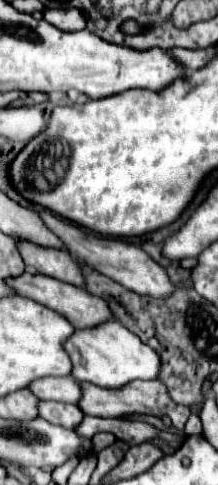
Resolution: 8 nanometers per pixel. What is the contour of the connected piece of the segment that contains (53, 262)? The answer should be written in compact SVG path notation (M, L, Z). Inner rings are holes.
M16 243L16 247L24 263L34 267L36 271L66 281L70 285L78 285L78 287L84 285L84 279L80 275L80 265L72 259L72 255L66 249L36 247L36 243Z

